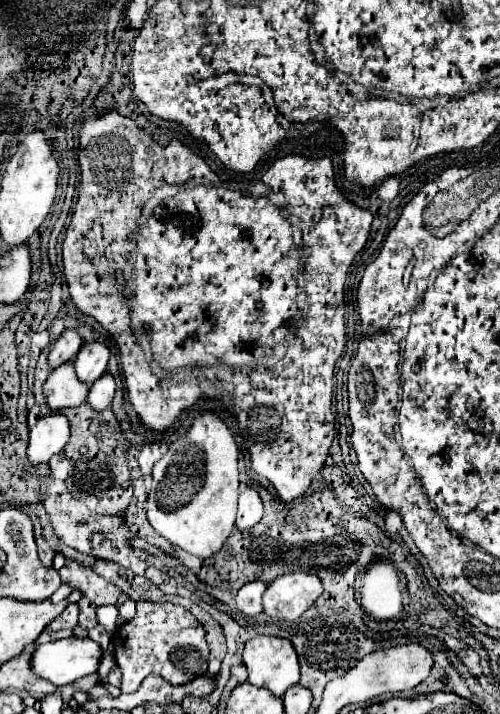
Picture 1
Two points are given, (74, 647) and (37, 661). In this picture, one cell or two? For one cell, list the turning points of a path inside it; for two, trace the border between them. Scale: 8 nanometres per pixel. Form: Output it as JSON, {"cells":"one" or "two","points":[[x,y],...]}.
{"cells":"one","points":[[55,661]]}

